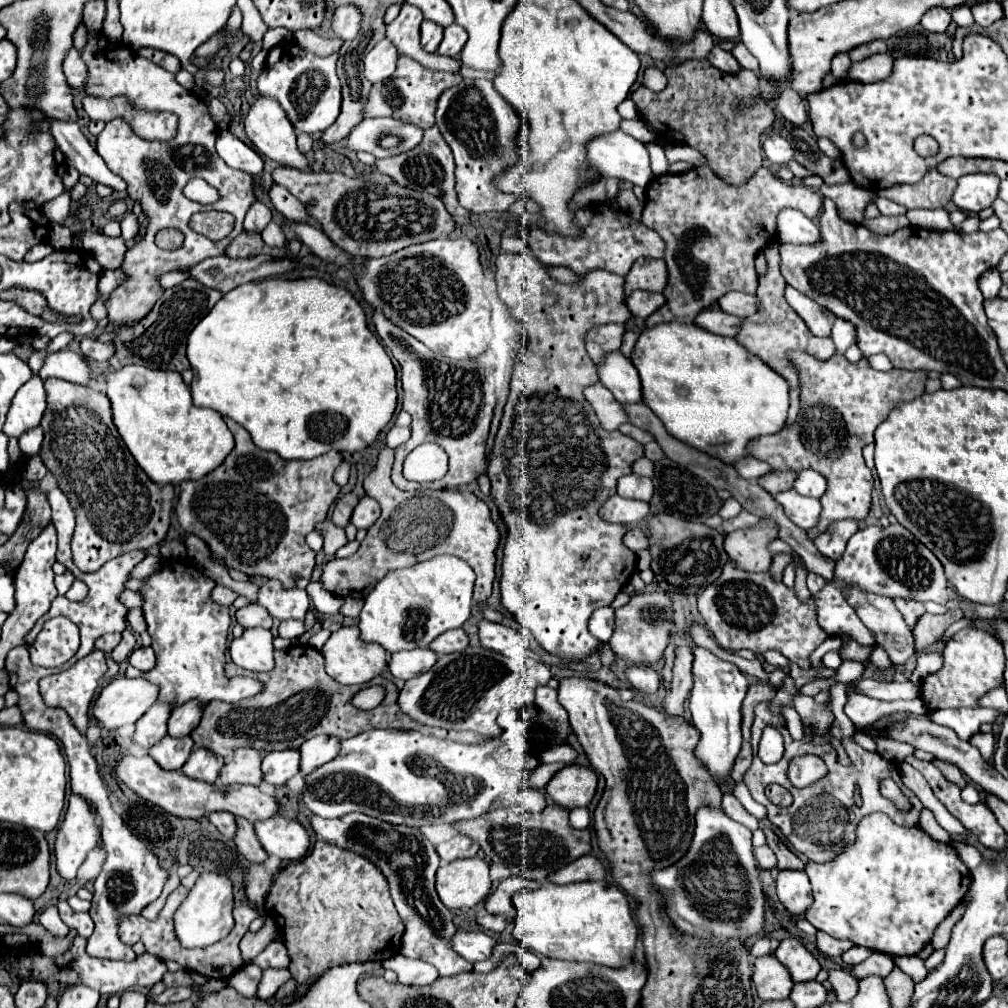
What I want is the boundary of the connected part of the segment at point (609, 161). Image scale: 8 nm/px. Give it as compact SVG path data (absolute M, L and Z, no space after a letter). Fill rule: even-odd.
M622 130L594 138L586 150L590 164L602 176L616 176L642 188L654 178L646 146Z

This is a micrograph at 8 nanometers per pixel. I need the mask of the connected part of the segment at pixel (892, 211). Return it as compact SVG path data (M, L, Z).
M878 198L878 200L876 200L876 206L878 206L878 210L880 210L884 216L906 214L906 206L902 206L902 204L896 204L894 200L888 200L888 198Z

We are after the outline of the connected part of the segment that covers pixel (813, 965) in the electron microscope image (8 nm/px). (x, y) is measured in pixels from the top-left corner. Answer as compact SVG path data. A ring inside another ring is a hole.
M786 938L780 942L774 956L788 968L794 982L814 980L820 972L818 960L794 938Z

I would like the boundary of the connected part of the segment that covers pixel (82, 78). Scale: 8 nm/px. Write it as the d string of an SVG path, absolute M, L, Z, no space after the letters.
M72 48L64 60L64 74L66 74L66 80L68 84L74 88L74 90L82 90L82 82L86 82L86 64L82 62L80 54Z

